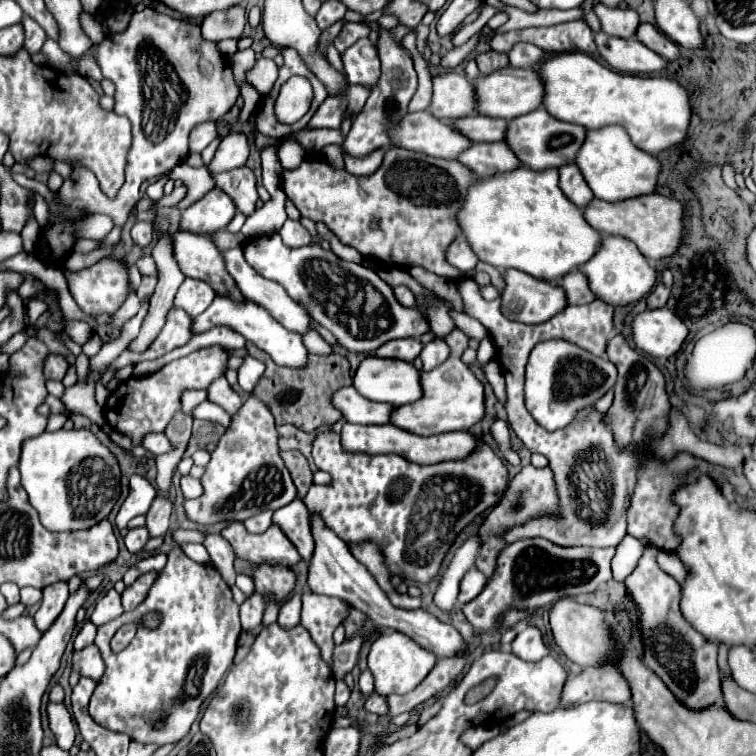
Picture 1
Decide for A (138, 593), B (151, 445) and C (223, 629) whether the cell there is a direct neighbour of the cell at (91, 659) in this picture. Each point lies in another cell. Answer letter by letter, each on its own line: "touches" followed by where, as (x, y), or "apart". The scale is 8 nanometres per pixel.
A: apart
B: apart
C: touches (102, 659)

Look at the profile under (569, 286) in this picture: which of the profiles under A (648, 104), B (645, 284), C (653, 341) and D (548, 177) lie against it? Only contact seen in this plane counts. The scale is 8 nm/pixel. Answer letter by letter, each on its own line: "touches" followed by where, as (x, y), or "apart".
A: apart
B: touches (587, 282)
C: apart
D: touches (565, 275)

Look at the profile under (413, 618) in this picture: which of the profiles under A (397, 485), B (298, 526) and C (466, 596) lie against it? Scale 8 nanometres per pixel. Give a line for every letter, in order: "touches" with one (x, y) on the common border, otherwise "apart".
A: touches (330, 529)
B: touches (312, 537)
C: apart

